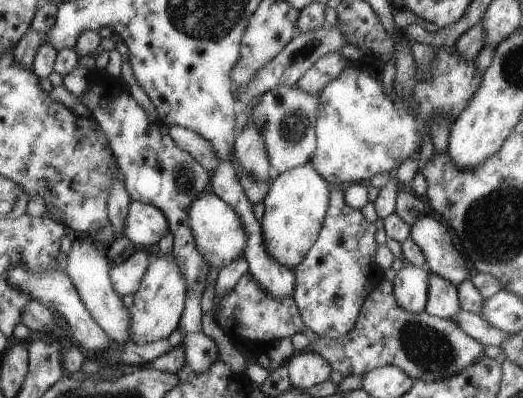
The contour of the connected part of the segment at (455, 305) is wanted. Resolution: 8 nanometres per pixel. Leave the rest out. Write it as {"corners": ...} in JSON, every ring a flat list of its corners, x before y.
{"corners":[[432,271,428,272,428,297,423,309,428,315,439,317,440,319,449,319,452,313,458,313,460,303,456,286,450,281,444,281]]}

